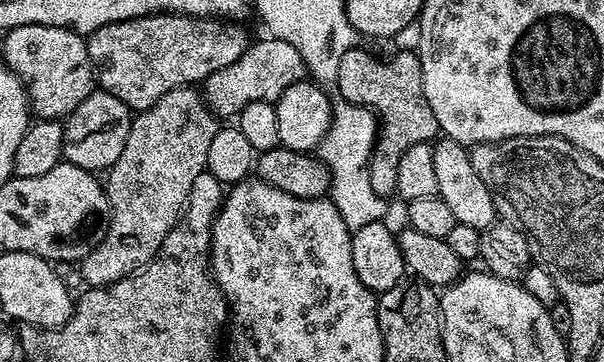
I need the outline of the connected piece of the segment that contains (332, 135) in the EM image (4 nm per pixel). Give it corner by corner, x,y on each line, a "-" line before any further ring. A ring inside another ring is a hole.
344,99
333,101
333,118
329,124
327,135
319,146
319,160
329,170
329,184
331,186
331,200
335,203
335,207
339,211
339,215
343,215
343,223
347,223
350,231
356,231
367,227
369,223
376,221
385,221
385,205
386,198
378,195
375,187
371,187
371,175
369,174
369,160
373,154
373,144
377,141
378,120
374,117
370,109
364,109
362,105
352,105

